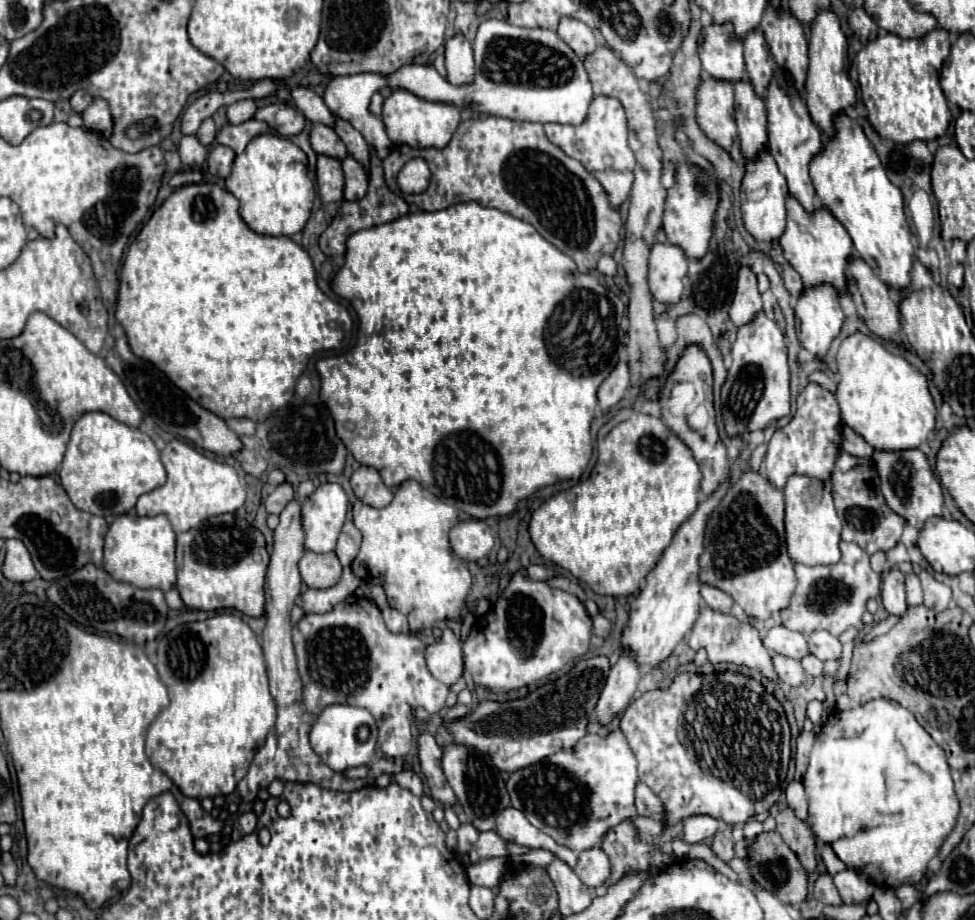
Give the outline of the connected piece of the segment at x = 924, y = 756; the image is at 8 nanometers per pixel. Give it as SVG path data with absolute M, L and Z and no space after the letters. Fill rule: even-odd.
M885 698L855 710L835 712L829 718L815 738L803 786L809 802L807 822L818 839L833 844L857 832L859 838L869 834L867 862L861 871L873 875L879 869L871 878L877 886L887 882L887 864L893 864L893 876L899 876L901 884L917 884L959 816L959 800L943 748L907 708ZM847 820L861 820L863 824L847 827ZM883 824L891 824L891 830L881 827ZM893 832L899 836L899 864L889 860L891 848L897 846L891 844Z

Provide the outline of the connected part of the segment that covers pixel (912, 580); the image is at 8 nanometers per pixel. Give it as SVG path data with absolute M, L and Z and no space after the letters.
M907 574L905 584L907 584L907 604L909 606L921 604L923 602L923 592L921 592L921 584L919 584L917 574Z

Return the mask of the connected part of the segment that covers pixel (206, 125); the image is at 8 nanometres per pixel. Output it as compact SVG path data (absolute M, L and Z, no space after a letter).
M207 118L207 120L203 120L203 124L201 124L199 132L197 132L197 138L199 138L199 142L203 146L211 146L215 142L215 132L217 132L217 128L215 128L213 120Z

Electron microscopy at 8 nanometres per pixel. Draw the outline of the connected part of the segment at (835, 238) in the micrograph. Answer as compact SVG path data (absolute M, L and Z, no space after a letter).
M789 196L787 200L787 228L779 238L785 260L801 274L803 286L813 288L821 284L829 284L837 290L837 294L847 292L847 268L855 256L853 240L847 230L831 216L831 212L823 212L819 208L815 214L807 214L803 206Z

